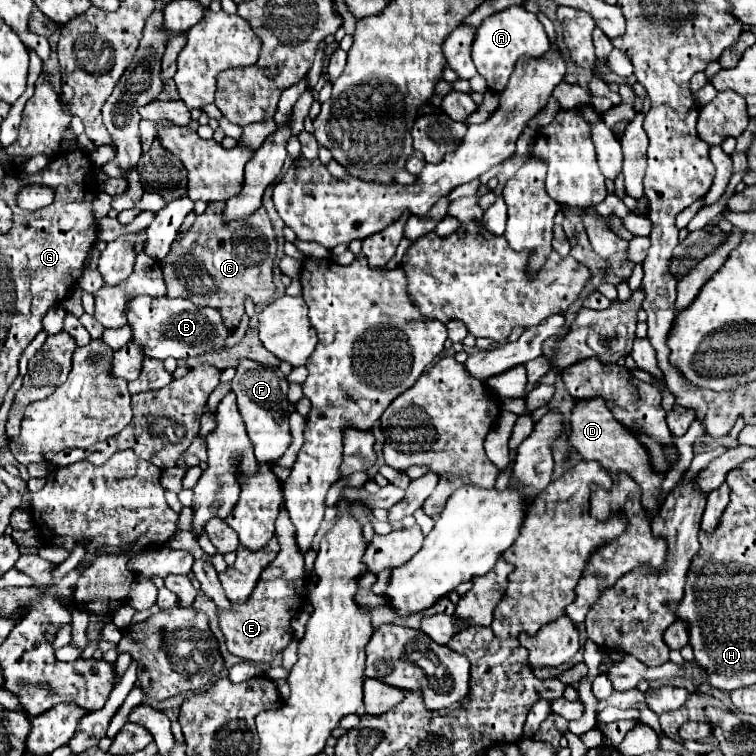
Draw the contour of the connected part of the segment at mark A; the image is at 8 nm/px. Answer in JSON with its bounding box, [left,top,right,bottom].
[472,5,550,93]

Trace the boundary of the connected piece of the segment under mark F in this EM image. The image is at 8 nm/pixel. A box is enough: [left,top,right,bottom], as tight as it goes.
[232,359,292,463]

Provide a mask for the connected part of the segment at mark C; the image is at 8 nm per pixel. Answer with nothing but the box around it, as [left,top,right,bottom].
[162,203,276,329]

